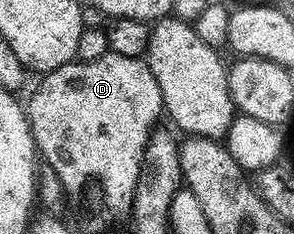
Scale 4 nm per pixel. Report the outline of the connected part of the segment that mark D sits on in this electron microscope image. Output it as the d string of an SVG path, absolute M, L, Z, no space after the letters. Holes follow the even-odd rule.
M104 54L99 56L99 60L87 60L86 62L72 61L63 64L59 68L48 71L44 75L45 78L37 86L37 91L33 94L29 106L27 102L27 114L30 119L36 118L69 118L69 122L73 126L41 126L36 127L35 134L39 139L39 154L42 159L56 160L55 158L68 158L69 161L77 161L78 173L85 176L97 176L99 180L105 181L107 186L111 184L119 184L119 194L133 194L136 188L136 182L140 178L141 161L144 158L144 150L147 148L148 138L151 131L158 125L157 117L162 117L163 107L161 105L161 93L159 92L159 84L155 80L155 76L151 72L148 61L141 58L132 58L131 56L119 56L118 54ZM85 118L105 118L101 122L101 126L81 126L85 122Z

